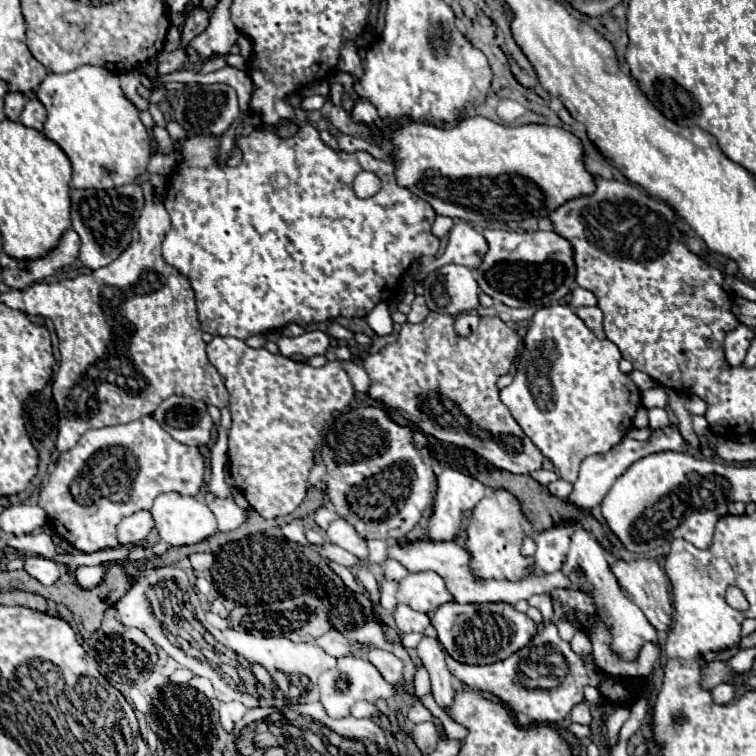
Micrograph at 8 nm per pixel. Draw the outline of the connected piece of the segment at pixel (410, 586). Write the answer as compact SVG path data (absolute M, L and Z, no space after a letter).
M413 573L399 581L397 601L423 613L433 613L439 605L453 601L453 597L437 573Z

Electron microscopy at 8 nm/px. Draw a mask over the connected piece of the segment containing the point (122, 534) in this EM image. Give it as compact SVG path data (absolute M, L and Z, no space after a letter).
M137 511L125 517L117 529L117 537L121 545L139 545L145 541L149 531L155 527L155 521L149 511Z

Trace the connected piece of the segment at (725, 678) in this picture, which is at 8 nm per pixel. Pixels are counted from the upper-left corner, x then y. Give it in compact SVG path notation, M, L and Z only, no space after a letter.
M713 661L701 667L701 689L713 689L719 683L733 683L737 675L725 667L725 661Z

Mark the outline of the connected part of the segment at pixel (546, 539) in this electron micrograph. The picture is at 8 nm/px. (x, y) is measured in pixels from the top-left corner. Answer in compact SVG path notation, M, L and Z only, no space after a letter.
M563 523L557 525L549 531L537 533L535 535L535 567L541 573L555 573L561 569L561 565L567 559L567 549L569 549L569 535L575 531L573 523Z

